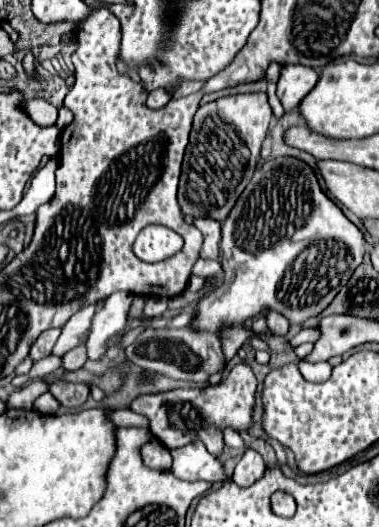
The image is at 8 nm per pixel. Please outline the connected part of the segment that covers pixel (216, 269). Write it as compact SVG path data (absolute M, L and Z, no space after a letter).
M199 258L192 269L192 276L200 276L206 279L209 276L221 272L219 260L208 260Z

